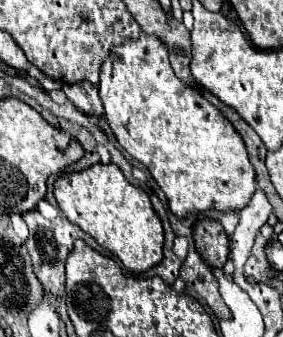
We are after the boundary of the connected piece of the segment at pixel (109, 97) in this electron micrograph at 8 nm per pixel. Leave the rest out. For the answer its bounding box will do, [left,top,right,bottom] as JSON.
[100,33,254,217]

